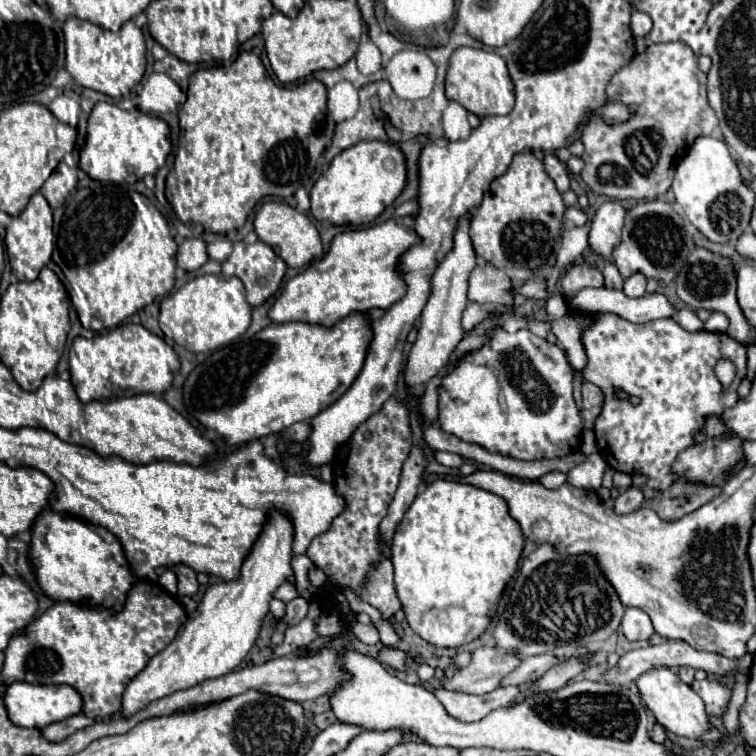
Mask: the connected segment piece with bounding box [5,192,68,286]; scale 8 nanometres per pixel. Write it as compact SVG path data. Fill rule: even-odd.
M43 194L31 196L27 208L13 218L13 222L7 226L7 236L5 236L5 248L9 256L9 264L13 274L19 280L35 280L39 270L43 267L51 269L61 282L67 286L68 281L65 278L61 268L52 260L52 253L55 248L55 234L53 232L53 212L45 200Z

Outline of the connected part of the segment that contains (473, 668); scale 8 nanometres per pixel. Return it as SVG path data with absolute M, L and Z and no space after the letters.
M483 646L473 652L471 664L459 668L453 678L445 678L443 686L467 694L487 694L495 690L521 660L523 656L517 652L499 652L497 646Z

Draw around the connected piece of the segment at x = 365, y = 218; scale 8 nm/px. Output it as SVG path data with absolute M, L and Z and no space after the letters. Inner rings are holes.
M359 142L333 158L311 190L311 216L335 226L373 222L407 184L407 164L401 148L391 142Z

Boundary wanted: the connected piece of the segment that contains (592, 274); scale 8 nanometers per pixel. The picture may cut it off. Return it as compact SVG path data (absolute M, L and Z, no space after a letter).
M571 266L563 280L561 280L561 290L565 296L575 294L577 290L581 290L583 286L603 286L603 274L597 268L589 268L589 266Z

